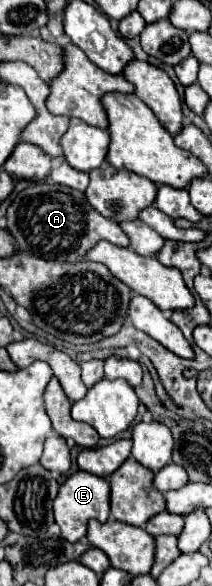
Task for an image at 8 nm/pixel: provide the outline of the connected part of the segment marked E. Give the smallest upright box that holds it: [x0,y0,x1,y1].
[53,470,109,542]

